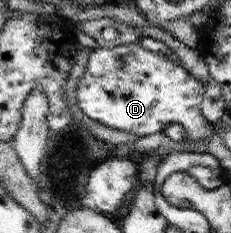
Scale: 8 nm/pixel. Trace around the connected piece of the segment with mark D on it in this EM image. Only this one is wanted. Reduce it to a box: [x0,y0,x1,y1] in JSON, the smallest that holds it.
[76,42,215,152]

